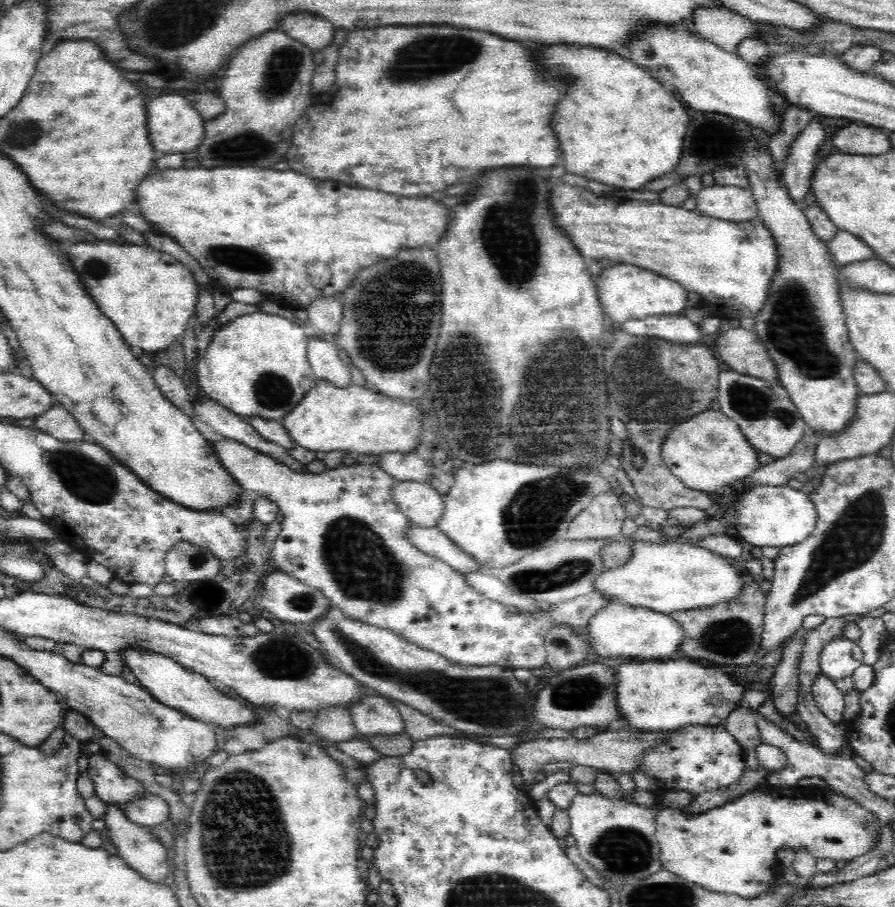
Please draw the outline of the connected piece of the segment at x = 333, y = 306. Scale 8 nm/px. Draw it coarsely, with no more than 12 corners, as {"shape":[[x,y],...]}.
{"shape":[[316,301],[307,308],[309,324],[337,336],[342,301]]}

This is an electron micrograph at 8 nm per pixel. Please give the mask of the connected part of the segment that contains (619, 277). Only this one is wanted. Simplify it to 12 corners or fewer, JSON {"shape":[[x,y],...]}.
{"shape":[[618,264],[593,279],[601,309],[629,318],[680,315],[688,291]]}

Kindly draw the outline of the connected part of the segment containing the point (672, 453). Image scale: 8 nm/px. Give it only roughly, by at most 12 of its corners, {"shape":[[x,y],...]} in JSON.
{"shape":[[723,412],[670,427],[660,453],[685,486],[711,495],[743,480],[757,452]]}

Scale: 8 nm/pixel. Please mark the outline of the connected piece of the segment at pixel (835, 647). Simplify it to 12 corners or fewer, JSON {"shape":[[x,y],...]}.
{"shape":[[836,638],[822,649],[820,674],[850,677],[863,665],[857,643]]}

